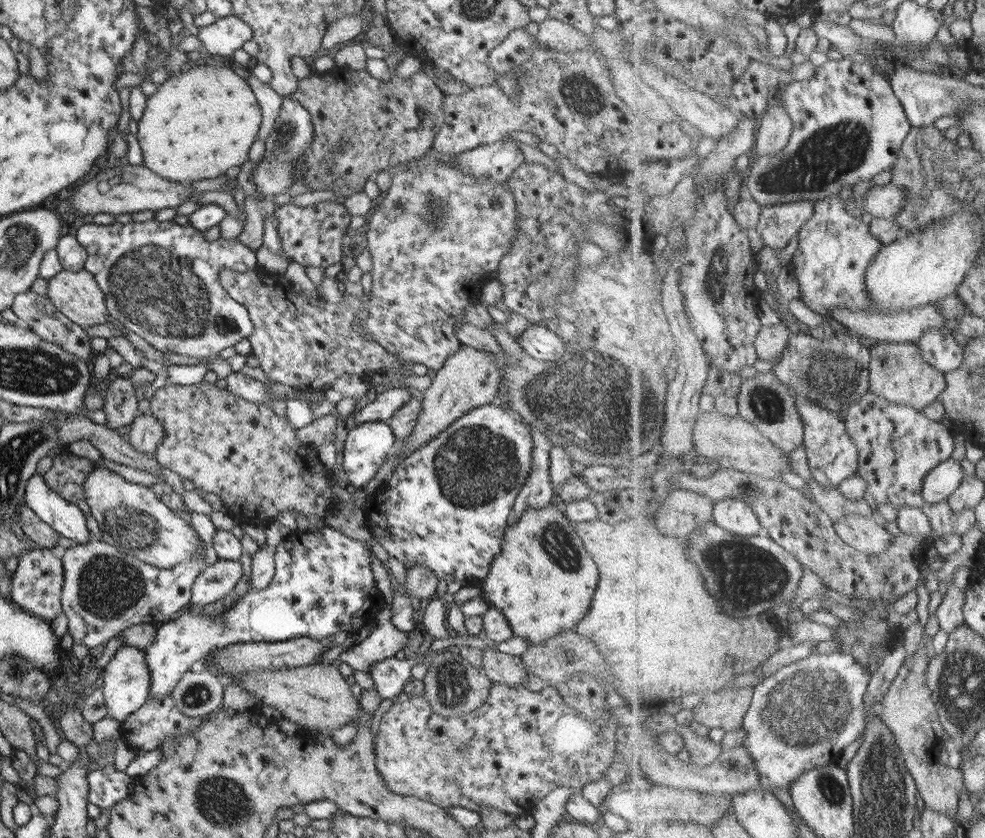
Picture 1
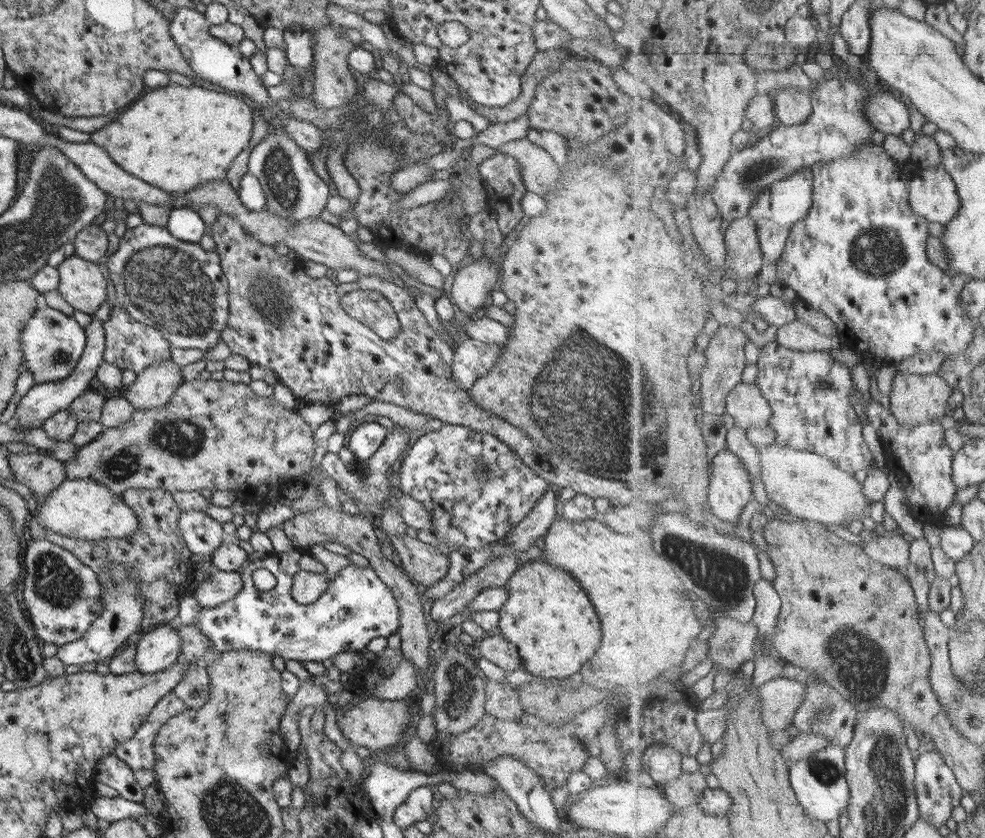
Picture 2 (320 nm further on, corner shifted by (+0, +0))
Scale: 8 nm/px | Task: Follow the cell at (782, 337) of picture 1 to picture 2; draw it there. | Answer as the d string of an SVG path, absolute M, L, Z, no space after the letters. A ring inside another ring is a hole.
M796 320L777 330L776 341L781 346L795 351L831 351L841 345L838 337L821 335Z

